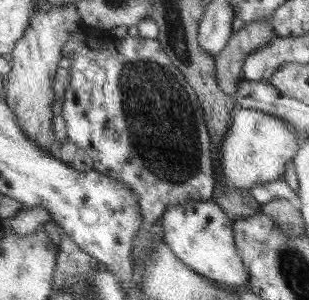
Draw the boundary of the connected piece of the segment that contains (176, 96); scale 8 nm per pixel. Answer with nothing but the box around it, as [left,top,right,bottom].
[61,32,215,225]

